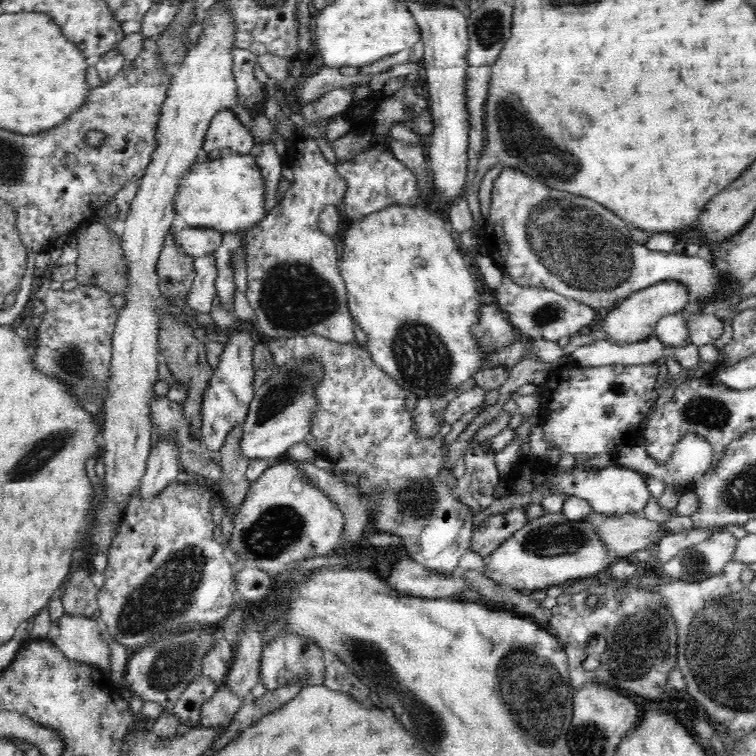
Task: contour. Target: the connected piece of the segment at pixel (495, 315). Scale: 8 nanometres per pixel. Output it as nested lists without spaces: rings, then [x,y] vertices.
[[[484,304],[480,308],[480,324],[474,328],[474,332],[478,338],[484,338],[484,340],[480,340],[484,346],[490,344],[498,352],[504,346],[510,346],[516,342],[514,326],[510,320],[506,320],[506,314],[502,312],[502,308],[498,304],[492,304],[492,306]]]

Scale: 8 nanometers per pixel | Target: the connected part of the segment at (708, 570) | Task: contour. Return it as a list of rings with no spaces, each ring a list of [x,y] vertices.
[[[714,532],[708,540],[682,550],[670,562],[660,566],[664,580],[672,582],[704,582],[726,570],[726,564],[734,560],[738,538],[730,532]]]

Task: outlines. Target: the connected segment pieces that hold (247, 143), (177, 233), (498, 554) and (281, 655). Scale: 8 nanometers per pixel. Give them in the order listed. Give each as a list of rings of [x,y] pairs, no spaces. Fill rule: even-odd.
[[[224,110],[212,118],[202,152],[230,150],[234,154],[250,154],[252,148],[254,136],[248,132],[248,126],[232,110]]]
[[[176,216],[172,228],[172,240],[188,258],[198,260],[214,254],[222,246],[224,232],[210,230],[210,228],[190,228],[184,222],[184,218]]]
[[[550,514],[536,518],[528,522],[522,530],[518,530],[514,536],[504,540],[484,562],[482,574],[490,578],[494,584],[506,588],[506,590],[516,590],[516,592],[540,592],[548,590],[550,586],[564,586],[568,580],[586,580],[586,578],[596,578],[598,572],[604,572],[608,566],[612,566],[614,560],[608,558],[606,548],[602,546],[598,534],[594,532],[592,526],[586,522],[572,522],[566,520],[562,514]]]
[[[280,634],[264,644],[264,654],[262,654],[262,664],[260,664],[260,682],[268,688],[268,692],[276,690],[278,686],[290,684],[294,678],[298,678],[300,672],[306,672],[308,676],[304,686],[326,682],[326,664],[322,656],[324,648],[320,648],[318,644],[310,640],[312,638],[300,636],[300,634]]]

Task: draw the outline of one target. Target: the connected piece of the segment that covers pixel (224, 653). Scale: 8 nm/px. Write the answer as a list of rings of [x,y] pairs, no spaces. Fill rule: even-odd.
[[[216,634],[212,648],[202,658],[202,674],[214,678],[214,682],[220,686],[230,670],[232,660],[234,660],[234,654],[232,654],[230,642],[222,634]]]

